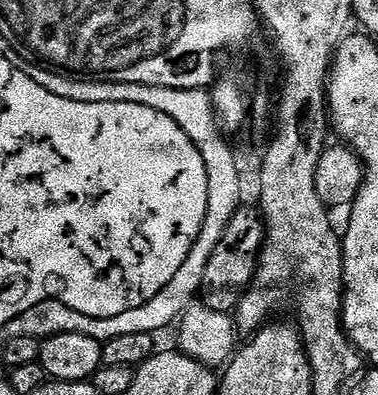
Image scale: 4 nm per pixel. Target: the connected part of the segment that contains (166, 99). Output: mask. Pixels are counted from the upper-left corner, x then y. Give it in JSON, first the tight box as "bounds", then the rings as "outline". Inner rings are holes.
{"bounds":[24,65,210,125],"outline":[[[28,65],[24,67],[26,77],[30,81],[38,81],[42,89],[54,93],[54,97],[62,97],[66,101],[83,101],[86,105],[111,105],[114,101],[130,101],[140,105],[150,105],[152,109],[158,109],[164,113],[164,119],[172,123],[172,115],[180,115],[182,125],[198,125],[200,119],[196,111],[202,107],[202,99],[210,99],[209,92],[204,89],[193,89],[190,91],[179,91],[169,87],[143,87],[137,83],[98,83],[95,81],[81,81],[71,77],[56,75],[53,71],[45,69],[40,65]]]}

